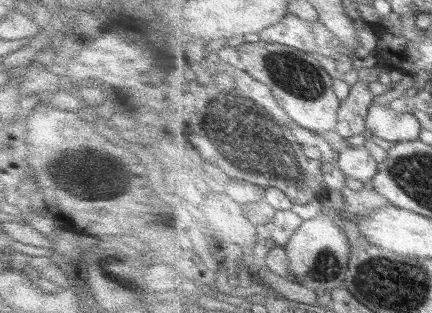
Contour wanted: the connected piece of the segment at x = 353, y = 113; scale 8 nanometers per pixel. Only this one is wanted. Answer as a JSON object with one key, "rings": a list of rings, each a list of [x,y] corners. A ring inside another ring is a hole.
{"rings":[[[362,78],[362,82],[356,83],[350,89],[347,98],[342,101],[339,112],[340,122],[336,132],[344,139],[368,132],[367,120],[374,98],[368,80]]]}

